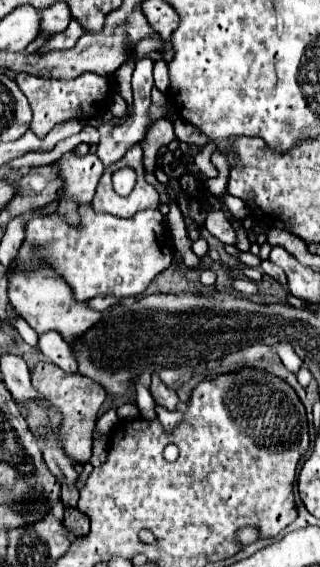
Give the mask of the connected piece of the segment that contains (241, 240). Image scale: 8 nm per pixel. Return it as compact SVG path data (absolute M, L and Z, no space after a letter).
M231 217L231 225L233 225L235 233L237 233L235 247L237 247L239 251L249 251L249 249L251 249L251 241L249 241L249 235L247 235L247 231L243 229L241 221L239 221L239 219L235 219L235 217Z

